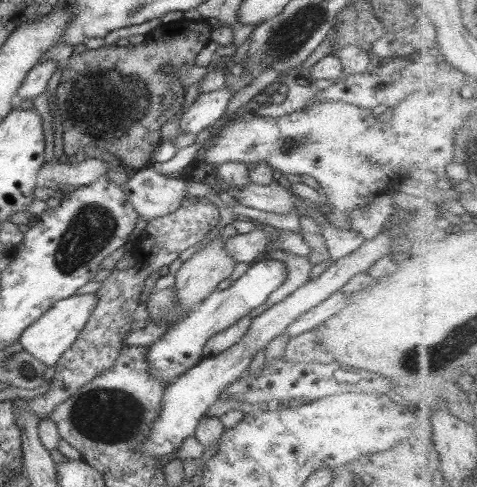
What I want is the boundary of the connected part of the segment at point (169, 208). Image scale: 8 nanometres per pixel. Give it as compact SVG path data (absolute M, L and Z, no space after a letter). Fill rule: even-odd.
M147 166L129 173L127 182L120 186L136 214L148 221L161 218L179 208L185 198L187 181L161 175Z

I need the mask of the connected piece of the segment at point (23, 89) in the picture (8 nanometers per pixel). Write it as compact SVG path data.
M47 59L45 61L39 61L33 65L32 69L27 71L27 75L21 81L21 85L17 87L17 93L15 93L15 100L13 100L13 108L19 108L19 101L32 99L35 96L39 96L43 90L46 90L47 81L51 78L56 69L57 61Z

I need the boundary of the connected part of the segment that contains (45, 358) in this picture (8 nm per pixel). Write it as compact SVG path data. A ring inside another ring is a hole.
M92 292L80 295L74 294L69 298L55 302L38 320L35 320L33 324L22 331L21 338L18 341L19 346L24 352L27 352L27 355L35 358L45 367L54 366L85 327L96 300L97 294Z

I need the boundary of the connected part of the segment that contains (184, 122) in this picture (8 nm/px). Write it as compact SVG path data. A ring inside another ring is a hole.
M225 85L215 91L198 94L179 122L179 133L197 134L220 123L227 102L234 92Z

